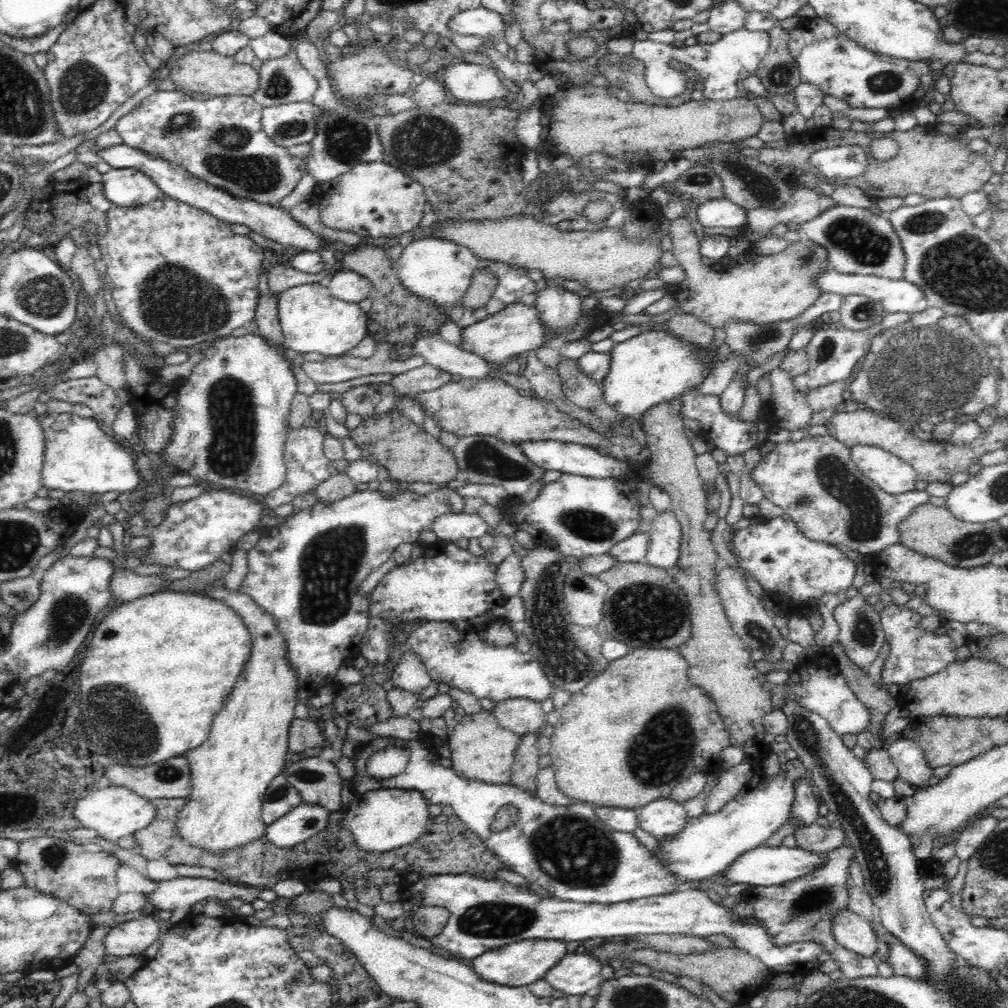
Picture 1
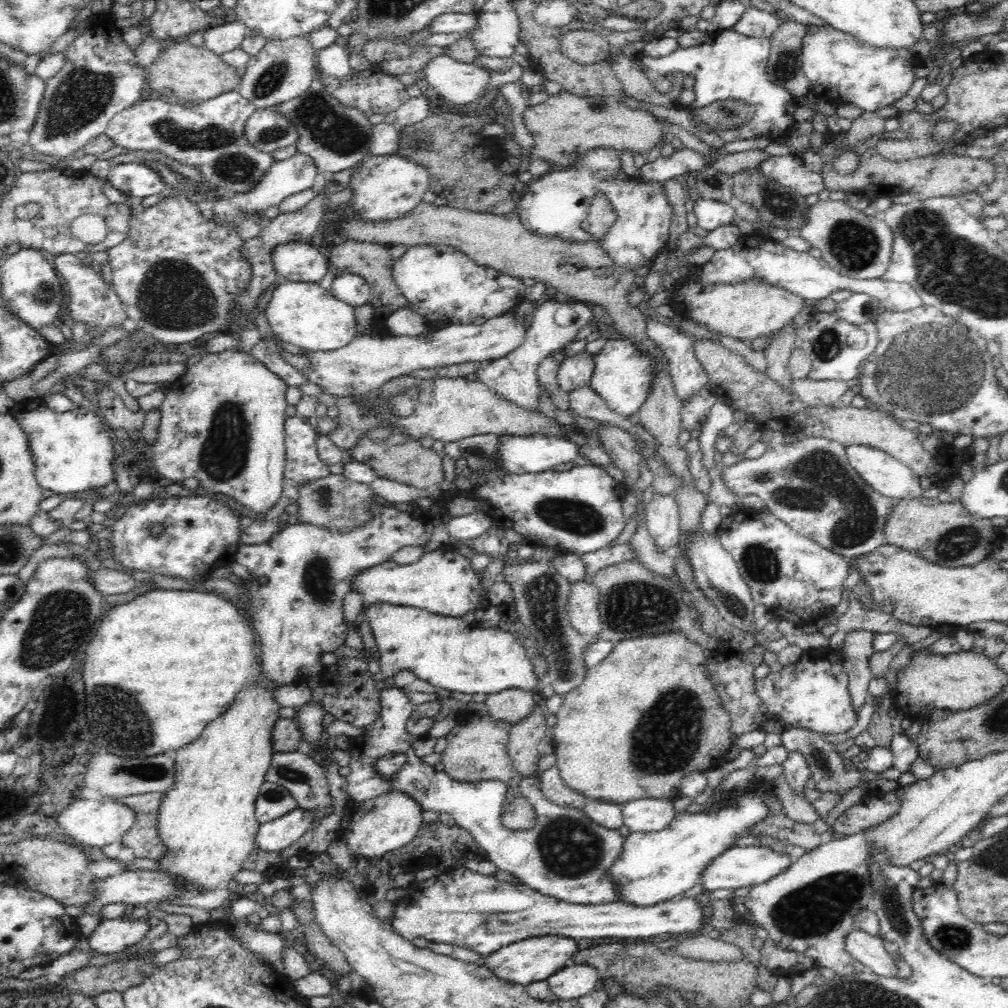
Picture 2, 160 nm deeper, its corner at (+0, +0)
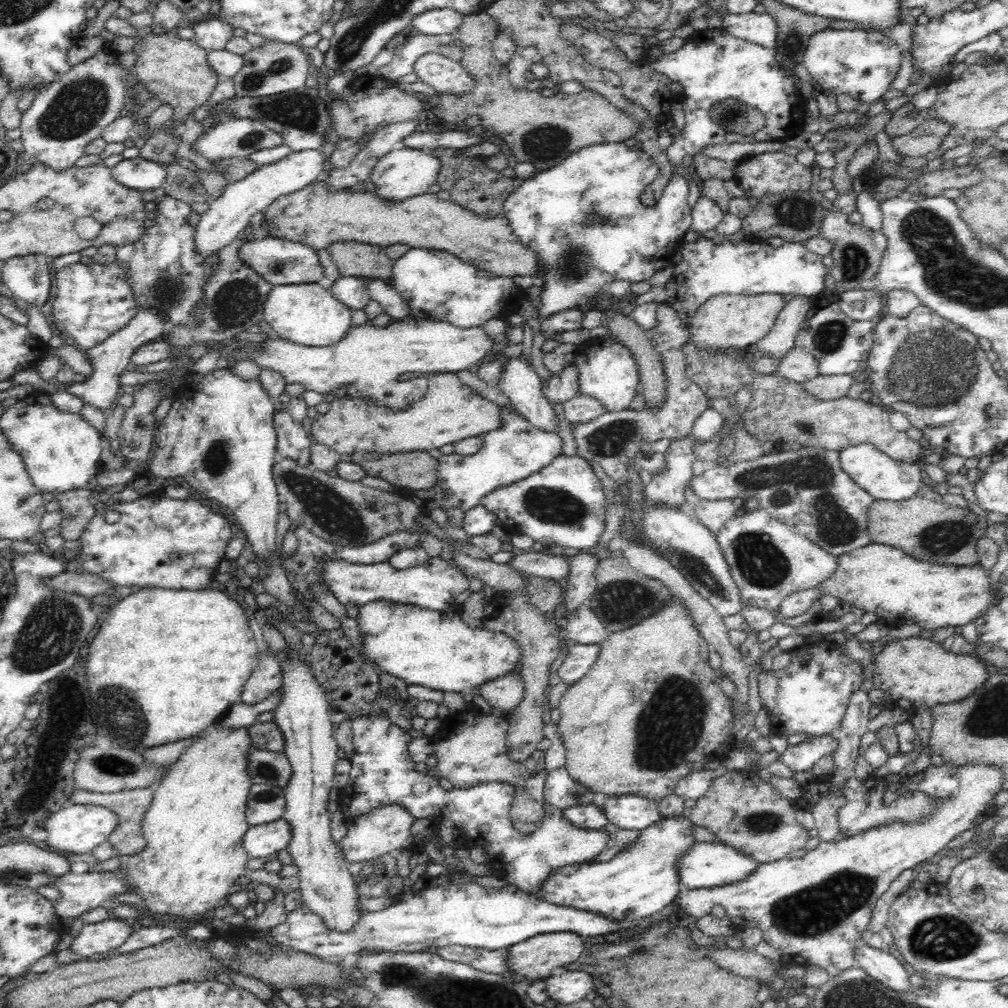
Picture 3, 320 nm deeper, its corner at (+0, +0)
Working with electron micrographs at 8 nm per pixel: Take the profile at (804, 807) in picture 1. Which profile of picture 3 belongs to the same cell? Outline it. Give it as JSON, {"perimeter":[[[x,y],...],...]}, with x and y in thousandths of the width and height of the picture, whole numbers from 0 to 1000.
{"perimeter":[[[825,727],[818,728],[813,733],[805,731],[793,738],[782,740],[774,752],[787,766],[798,766],[806,763],[806,759],[815,750],[826,748],[830,740],[831,735],[825,731]]]}

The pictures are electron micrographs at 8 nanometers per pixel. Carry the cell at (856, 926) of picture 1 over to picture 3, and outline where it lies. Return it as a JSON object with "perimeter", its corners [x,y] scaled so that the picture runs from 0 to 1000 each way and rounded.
{"perimeter":[[[851,935],[848,941],[848,955],[881,981],[893,985],[910,983],[902,973],[904,963],[894,952],[882,944],[867,941],[857,935]]]}

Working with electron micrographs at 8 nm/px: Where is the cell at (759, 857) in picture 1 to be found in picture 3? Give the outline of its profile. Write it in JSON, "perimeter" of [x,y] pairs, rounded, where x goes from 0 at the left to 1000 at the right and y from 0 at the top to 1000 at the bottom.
{"perimeter":[[[690,835],[684,844],[677,848],[672,855],[674,863],[674,877],[678,883],[710,881],[725,878],[744,869],[752,858],[746,850],[732,845],[729,841],[716,836]]]}

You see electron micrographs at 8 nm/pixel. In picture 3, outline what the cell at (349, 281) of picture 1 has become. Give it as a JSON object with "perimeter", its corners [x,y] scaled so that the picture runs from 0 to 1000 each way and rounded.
{"perimeter":[[[337,274],[330,280],[327,287],[335,300],[350,308],[361,307],[368,297],[364,279],[359,275]]]}

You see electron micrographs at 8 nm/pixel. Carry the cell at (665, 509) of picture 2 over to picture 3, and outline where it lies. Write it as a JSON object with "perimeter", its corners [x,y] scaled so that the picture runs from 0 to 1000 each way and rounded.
{"perimeter":[[[688,432],[681,435],[667,437],[665,442],[660,448],[661,466],[657,466],[655,470],[648,472],[640,483],[641,496],[648,502],[665,502],[666,504],[675,504],[680,498],[680,485],[688,474],[688,460],[692,457],[688,443],[691,440],[691,437]]]}

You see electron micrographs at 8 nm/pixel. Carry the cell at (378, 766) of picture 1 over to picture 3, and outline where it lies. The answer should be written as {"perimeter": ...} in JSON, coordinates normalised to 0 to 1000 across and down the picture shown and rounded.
{"perimeter":[[[396,798],[367,802],[367,806],[353,810],[350,815],[344,816],[344,826],[337,833],[336,840],[344,855],[363,855],[363,853],[377,851],[383,846],[403,843],[410,840],[407,819],[412,813],[413,812],[403,804],[403,801]]]}

